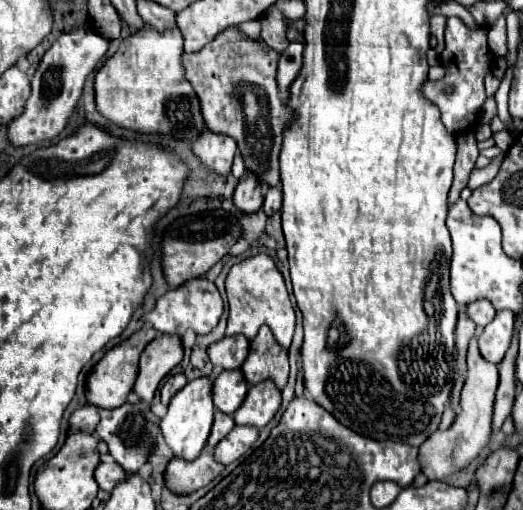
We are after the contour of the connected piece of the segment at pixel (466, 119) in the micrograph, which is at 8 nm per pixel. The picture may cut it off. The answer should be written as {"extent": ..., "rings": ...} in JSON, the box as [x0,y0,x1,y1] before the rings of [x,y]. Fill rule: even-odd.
{"extent":[422,17,494,135],"rings":[[[448,17],[446,21],[446,47],[440,53],[440,63],[446,71],[446,75],[440,81],[426,81],[422,85],[422,95],[432,101],[440,113],[442,113],[442,123],[448,133],[460,135],[468,133],[478,125],[480,119],[480,109],[486,101],[486,91],[484,91],[484,77],[492,69],[494,55],[488,49],[488,29],[478,25],[476,29],[470,29],[462,19],[458,17]],[[452,85],[454,93],[444,95],[442,89]]]}

